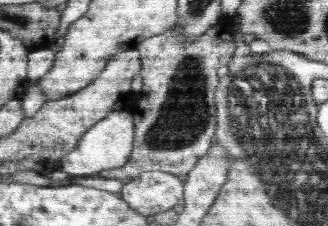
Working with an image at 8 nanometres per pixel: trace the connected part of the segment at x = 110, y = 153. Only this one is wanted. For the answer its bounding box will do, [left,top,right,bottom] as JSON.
[60,105,134,177]

